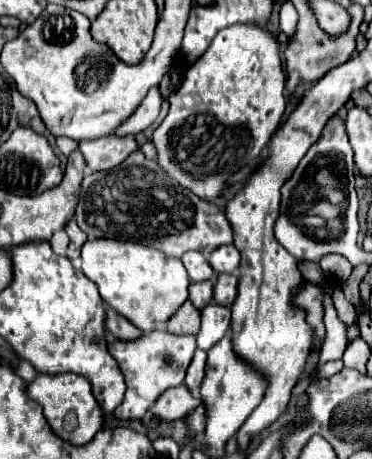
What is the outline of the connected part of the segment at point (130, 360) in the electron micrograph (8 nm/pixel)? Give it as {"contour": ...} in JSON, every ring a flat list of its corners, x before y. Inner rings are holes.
{"contour":[[153,331,149,335,141,335,133,341,117,339,117,341,109,343,109,353,119,363,121,373,127,383,125,399,113,411,113,415,117,419,141,419,165,389,183,383,185,371,193,359,193,351,195,351,193,335,173,335,167,331]]}

